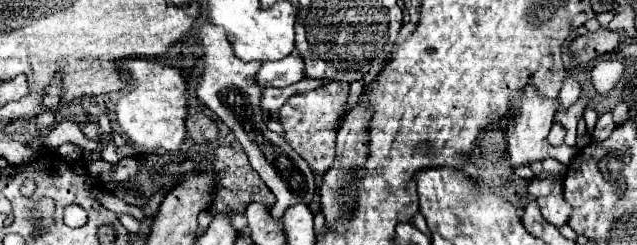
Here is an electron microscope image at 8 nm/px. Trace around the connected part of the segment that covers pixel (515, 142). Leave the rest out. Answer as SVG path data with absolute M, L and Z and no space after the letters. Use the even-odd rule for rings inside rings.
M525 86L521 90L521 110L517 110L517 114L513 114L507 124L507 150L511 156L513 168L519 164L531 164L535 160L543 160L549 156L553 156L559 162L563 162L565 166L569 166L569 162L573 160L573 148L565 148L565 146L557 148L557 146L549 146L545 142L545 138L551 130L551 124L553 124L553 114L557 110L559 110L559 98L547 98L533 86Z

